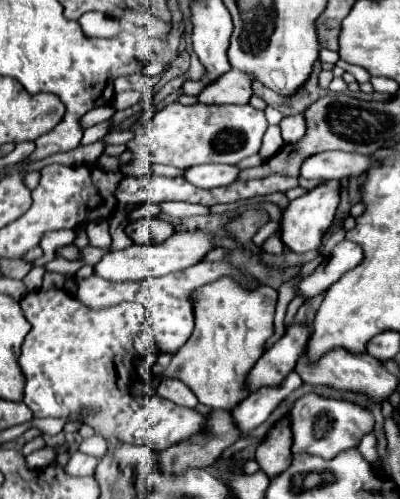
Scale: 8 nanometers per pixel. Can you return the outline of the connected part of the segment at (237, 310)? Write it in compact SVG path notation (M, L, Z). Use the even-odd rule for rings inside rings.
M223 277L215 283L197 287L191 293L195 311L195 329L189 341L173 355L163 375L183 381L211 409L231 411L247 397L245 377L263 355L263 343L273 335L277 291L269 285L245 287L241 281Z

